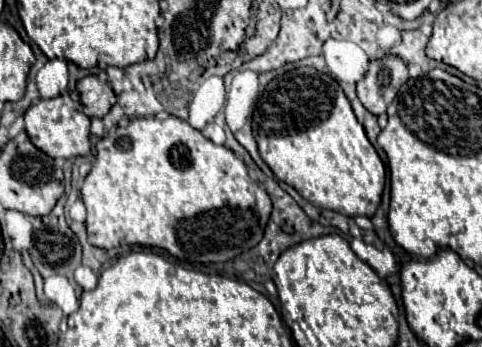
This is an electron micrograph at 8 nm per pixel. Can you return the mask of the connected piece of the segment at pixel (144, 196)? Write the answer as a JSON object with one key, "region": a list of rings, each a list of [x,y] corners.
{"region":[[[154,116],[132,118],[126,126],[118,126],[102,138],[96,144],[96,158],[80,194],[88,210],[86,228],[90,244],[98,248],[116,248],[122,244],[156,246],[180,260],[202,264],[228,262],[244,250],[254,248],[264,236],[272,212],[266,190],[250,180],[246,164],[232,150],[210,142],[200,130],[176,116],[168,116],[166,120]]]}

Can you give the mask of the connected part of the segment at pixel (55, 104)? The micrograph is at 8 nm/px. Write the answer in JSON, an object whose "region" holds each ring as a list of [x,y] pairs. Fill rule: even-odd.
{"region":[[[68,94],[34,102],[26,110],[24,120],[32,144],[50,158],[76,158],[90,154],[90,118],[82,110],[78,110],[78,104]]]}

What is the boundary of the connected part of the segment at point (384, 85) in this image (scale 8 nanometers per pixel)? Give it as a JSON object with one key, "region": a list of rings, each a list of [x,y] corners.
{"region":[[[384,56],[370,60],[366,76],[356,84],[356,94],[362,106],[374,116],[386,112],[396,98],[400,86],[408,80],[406,62],[398,56]]]}

